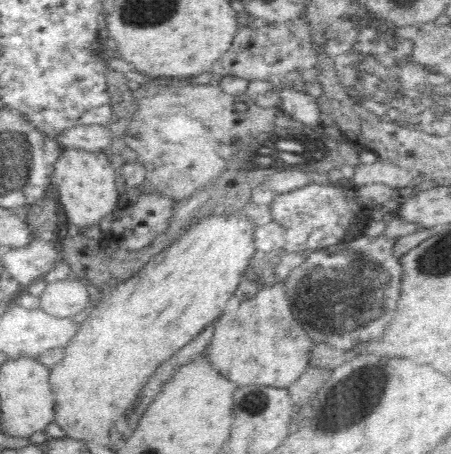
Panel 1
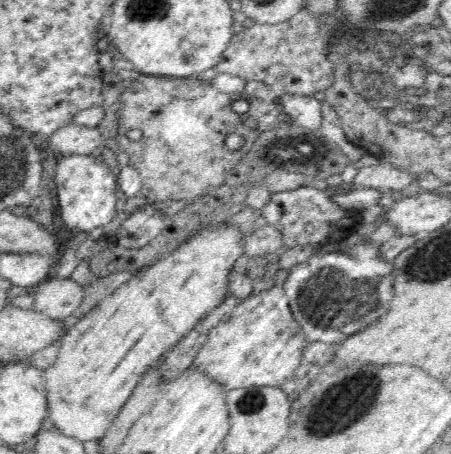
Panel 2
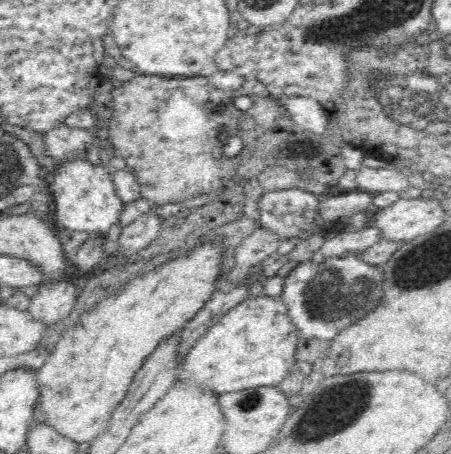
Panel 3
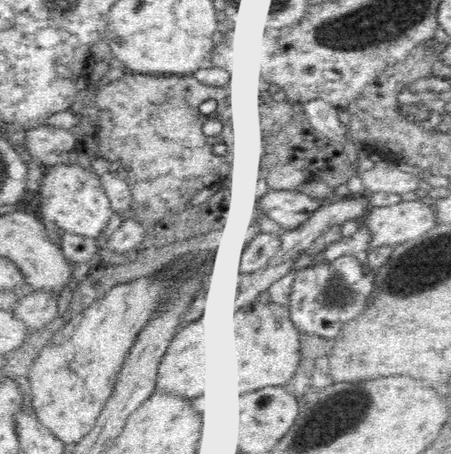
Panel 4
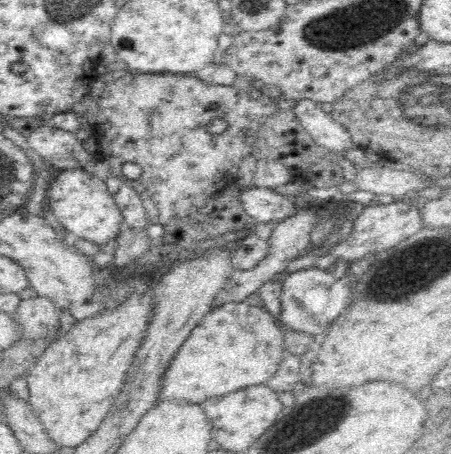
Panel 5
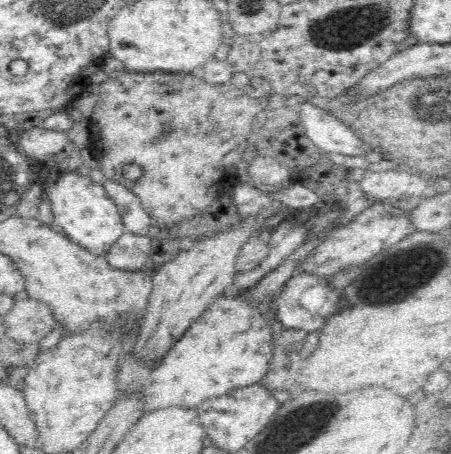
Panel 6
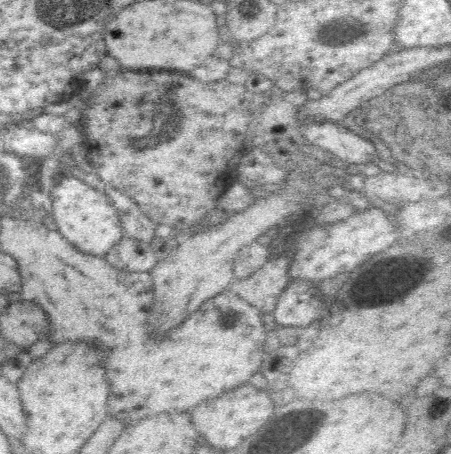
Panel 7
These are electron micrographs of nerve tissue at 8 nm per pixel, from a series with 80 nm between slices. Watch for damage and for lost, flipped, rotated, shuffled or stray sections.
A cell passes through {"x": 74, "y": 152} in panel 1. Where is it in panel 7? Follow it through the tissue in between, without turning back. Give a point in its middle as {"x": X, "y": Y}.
{"x": 82, "y": 213}

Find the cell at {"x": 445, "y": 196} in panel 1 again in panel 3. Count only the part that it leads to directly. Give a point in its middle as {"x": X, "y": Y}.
{"x": 405, "y": 219}

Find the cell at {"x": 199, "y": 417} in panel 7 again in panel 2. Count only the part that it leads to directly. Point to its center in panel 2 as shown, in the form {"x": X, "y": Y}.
{"x": 259, "y": 416}

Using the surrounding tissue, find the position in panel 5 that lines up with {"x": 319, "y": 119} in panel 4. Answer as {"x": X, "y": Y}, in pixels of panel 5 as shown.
{"x": 305, "y": 118}

